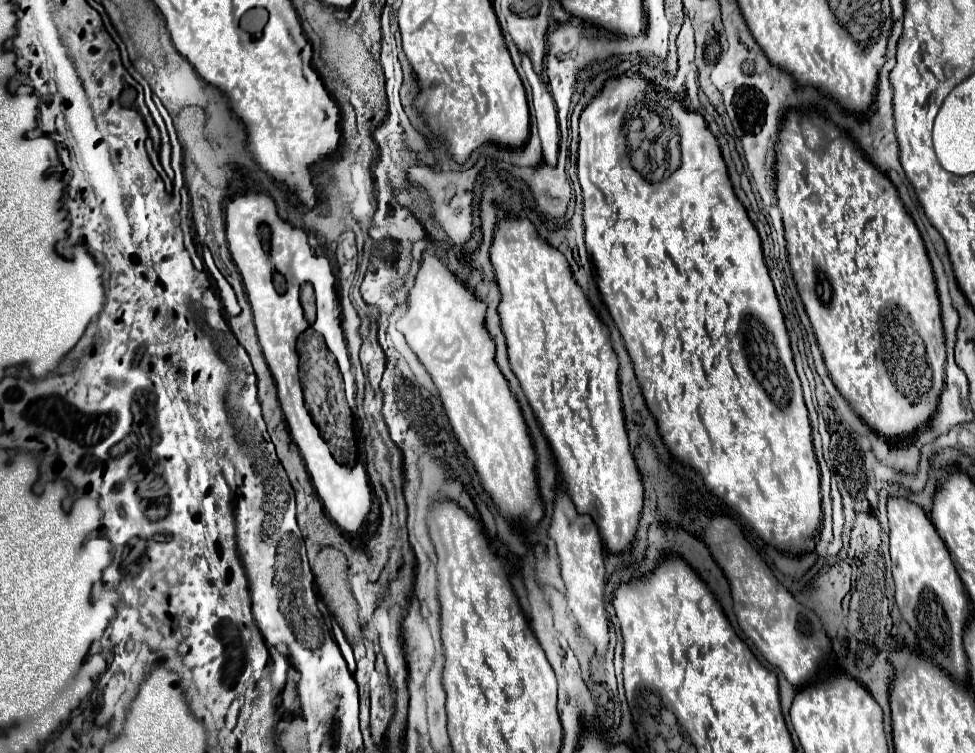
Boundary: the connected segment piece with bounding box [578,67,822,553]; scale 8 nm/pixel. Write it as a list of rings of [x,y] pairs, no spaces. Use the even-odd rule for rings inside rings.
[[[638,67],[632,69],[634,73],[628,73],[624,77],[612,79],[612,83],[606,83],[602,93],[594,97],[592,103],[588,103],[586,113],[580,115],[580,151],[578,151],[578,179],[582,185],[582,197],[584,197],[584,229],[586,229],[586,249],[596,269],[596,283],[602,293],[602,299],[616,323],[616,327],[622,333],[622,339],[626,343],[626,349],[630,353],[636,377],[640,381],[646,405],[650,413],[654,415],[660,435],[670,449],[670,453],[680,459],[682,463],[688,463],[694,467],[706,487],[716,493],[722,499],[732,499],[732,508],[748,521],[748,525],[758,533],[762,541],[768,545],[780,549],[780,551],[812,551],[814,549],[814,531],[820,525],[822,519],[822,501],[820,501],[820,469],[814,457],[812,449],[812,431],[808,421],[808,411],[802,397],[802,385],[794,369],[794,357],[790,351],[790,339],[784,325],[784,315],[780,311],[780,303],[772,285],[772,279],[768,275],[760,235],[752,221],[748,219],[748,213],[744,205],[738,201],[726,163],[722,159],[722,151],[718,147],[716,137],[710,133],[704,117],[700,113],[692,113],[684,107],[682,101],[676,101],[660,87],[654,87],[650,81],[646,81]],[[636,107],[636,115],[626,115],[628,109]],[[670,127],[670,133],[680,133],[680,151],[686,155],[686,163],[680,165],[678,171],[662,171],[654,173],[654,161],[656,153],[648,153],[656,145],[656,139],[660,133]]]

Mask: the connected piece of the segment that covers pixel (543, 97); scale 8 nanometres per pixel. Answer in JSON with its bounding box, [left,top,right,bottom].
[522,55,560,167]

